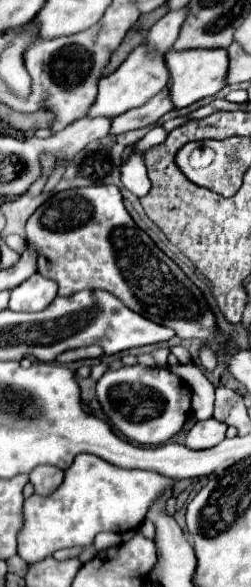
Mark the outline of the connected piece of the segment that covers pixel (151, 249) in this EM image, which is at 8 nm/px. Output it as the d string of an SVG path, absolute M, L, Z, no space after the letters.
M94 185L84 189L68 189L54 193L44 201L26 223L26 243L38 255L38 273L58 283L58 295L70 297L82 289L102 289L118 297L134 313L176 331L180 339L208 341L220 337L214 315L202 297L200 289L182 273L182 269L166 257L156 243L132 221L122 203L122 193L116 185Z

